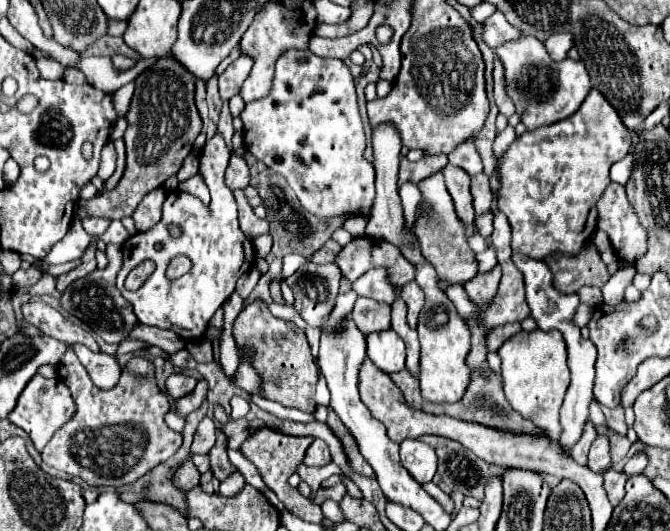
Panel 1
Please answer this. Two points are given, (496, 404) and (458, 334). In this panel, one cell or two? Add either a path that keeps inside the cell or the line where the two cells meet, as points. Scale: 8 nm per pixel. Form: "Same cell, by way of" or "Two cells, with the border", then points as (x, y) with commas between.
Two cells, with the border (434, 403), (456, 403), (459, 399), (463, 398), (469, 386), (470, 369), (467, 367), (466, 358), (470, 351), (470, 331), (466, 320)

